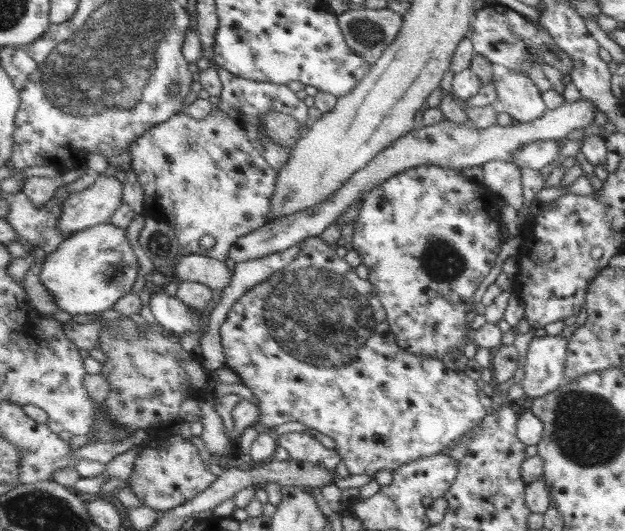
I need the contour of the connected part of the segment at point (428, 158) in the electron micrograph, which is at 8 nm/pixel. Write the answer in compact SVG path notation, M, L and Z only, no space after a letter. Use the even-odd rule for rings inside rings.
M579 98L575 102L563 102L557 108L547 108L541 118L535 118L531 122L511 122L509 126L499 126L497 122L485 130L475 130L473 122L467 118L465 122L435 122L431 126L423 126L411 132L405 132L395 140L391 146L385 150L379 150L373 160L369 160L361 170L353 172L353 176L339 188L333 190L333 194L313 206L311 210L299 212L299 214L289 214L287 218L271 218L269 224L237 242L237 246L231 252L231 260L235 264L255 260L255 258L265 258L277 252L283 252L287 248L299 246L305 238L321 236L331 224L337 222L337 218L353 208L353 204L359 204L363 194L367 194L371 188L381 186L387 178L401 174L403 170L415 168L415 166L437 166L437 168L449 168L449 170L469 170L469 168L481 168L487 162L509 162L515 164L515 154L519 148L525 148L527 144L533 142L565 142L565 136L575 132L575 130L587 130L595 118L595 112L599 108L595 106L593 100L589 98Z

